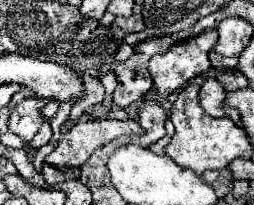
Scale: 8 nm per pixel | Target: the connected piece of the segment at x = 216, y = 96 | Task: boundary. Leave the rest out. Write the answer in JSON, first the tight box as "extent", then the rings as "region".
{"extent":[200,78,228,116],"region":[[[206,78],[202,88],[200,88],[200,104],[204,108],[206,114],[210,116],[226,116],[228,108],[224,108],[224,98],[226,98],[226,92],[224,88],[214,80],[214,78]]]}

